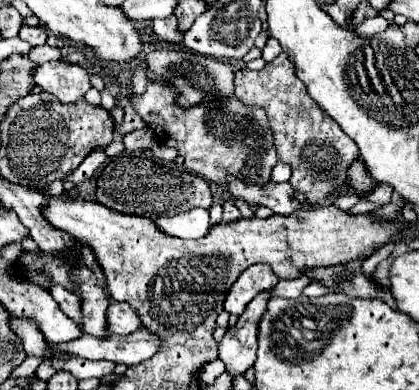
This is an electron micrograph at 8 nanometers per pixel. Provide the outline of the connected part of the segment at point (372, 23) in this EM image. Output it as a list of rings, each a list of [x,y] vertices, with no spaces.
[[[348,16],[348,28],[350,28],[356,36],[362,36],[362,38],[372,38],[374,34],[384,32],[388,26],[390,26],[390,22],[384,20],[384,18],[378,18],[378,16],[376,16],[376,18],[368,18],[368,20],[360,22],[360,24],[354,24],[354,22],[352,22],[352,16]]]

